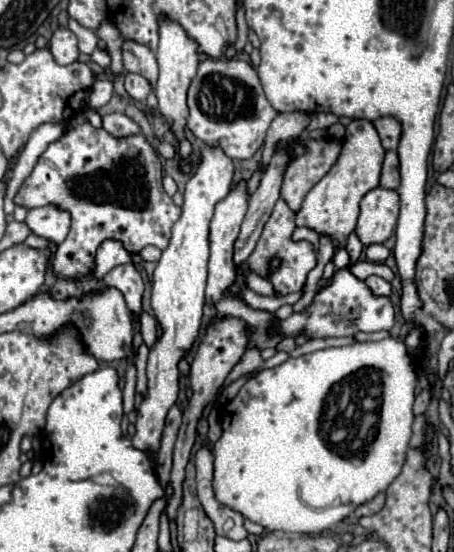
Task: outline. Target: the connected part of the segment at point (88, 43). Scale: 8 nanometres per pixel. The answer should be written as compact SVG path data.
M70 18L70 24L68 24L68 28L76 34L76 38L78 38L78 48L80 48L80 52L84 52L84 54L92 54L92 50L98 46L98 38L96 38L96 34L92 32L92 30L88 30L88 28L82 28L76 20L72 20Z

